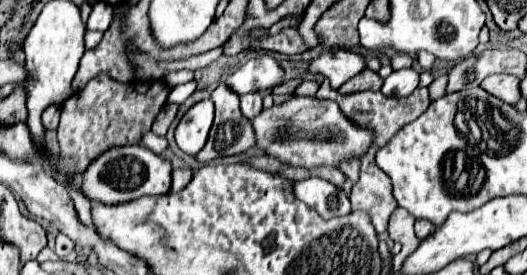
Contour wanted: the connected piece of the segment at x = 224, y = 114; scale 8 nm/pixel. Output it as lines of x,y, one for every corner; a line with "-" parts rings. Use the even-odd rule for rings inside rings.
220,84
212,92
212,102
216,108
216,116
206,146
196,154
198,162
210,162
220,156
242,154
256,144
254,128
250,120
246,120
240,112
238,94
226,90
226,86

